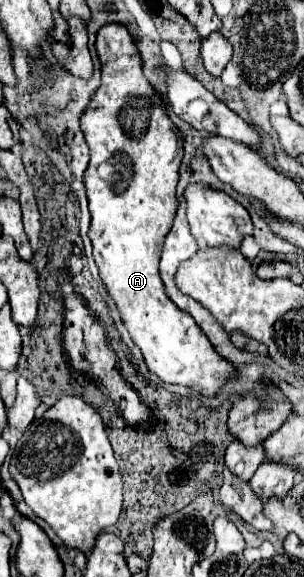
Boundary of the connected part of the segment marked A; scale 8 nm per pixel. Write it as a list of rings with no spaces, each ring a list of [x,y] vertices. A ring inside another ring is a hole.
[[[104,25],[96,37],[96,51],[106,53],[102,59],[102,85],[92,95],[92,101],[80,123],[90,147],[90,165],[84,173],[84,183],[92,215],[90,239],[94,245],[94,261],[98,265],[100,279],[108,295],[114,299],[132,341],[142,351],[146,367],[164,383],[192,387],[206,397],[218,397],[220,389],[236,377],[236,367],[218,355],[194,319],[168,299],[158,275],[162,245],[168,231],[172,229],[172,219],[178,207],[176,185],[178,169],[182,163],[180,131],[170,121],[162,101],[156,97],[154,89],[142,75],[142,61],[136,43],[124,25]]]

